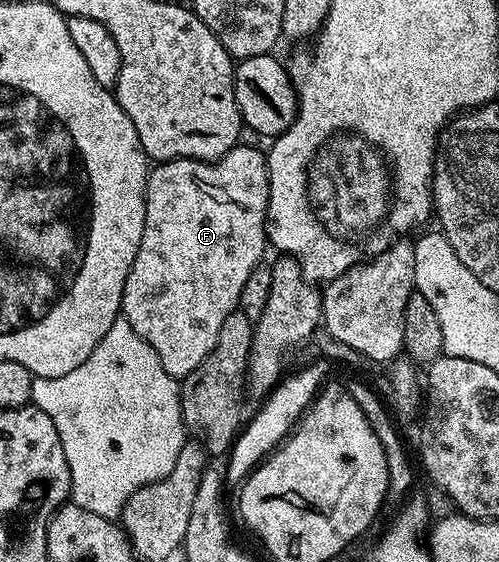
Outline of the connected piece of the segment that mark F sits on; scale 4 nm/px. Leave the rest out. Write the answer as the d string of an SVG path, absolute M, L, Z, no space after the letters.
M245 142L239 143L230 149L220 160L207 162L205 160L167 160L159 163L158 168L146 177L146 213L144 214L144 234L140 238L140 250L136 250L136 258L132 262L132 270L124 282L124 294L122 295L121 315L125 316L127 322L156 350L160 358L160 366L168 370L168 374L175 378L181 378L192 374L204 358L216 346L216 338L220 338L220 326L224 326L224 318L232 314L238 308L240 290L244 290L244 281L252 270L263 263L262 251L267 251L268 241L266 238L266 207L270 197L270 183L266 170L266 158L263 149L249 148Z

